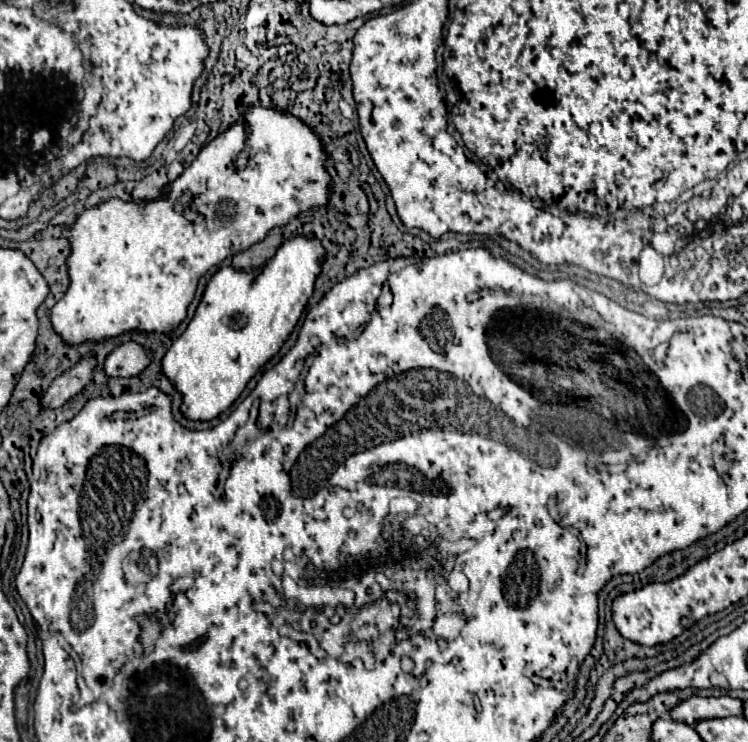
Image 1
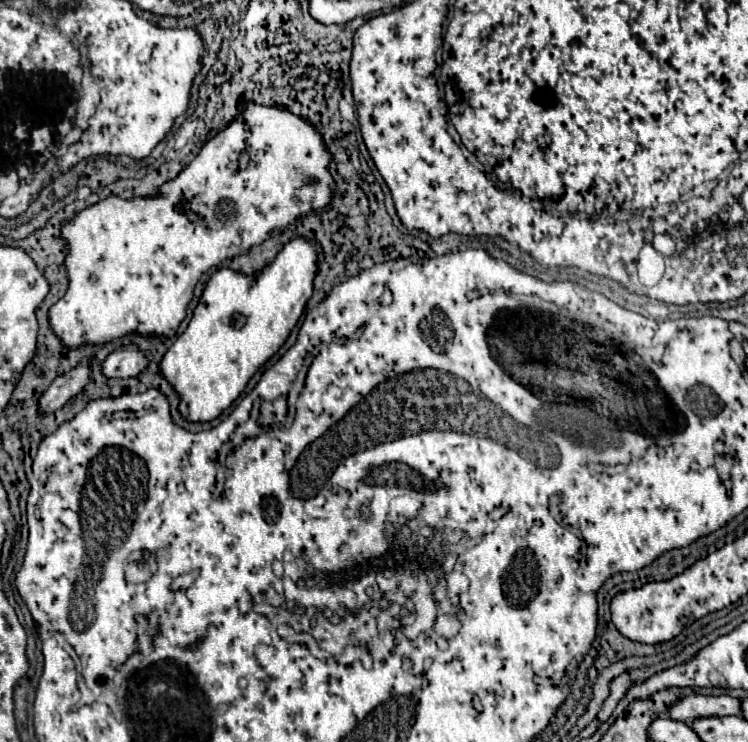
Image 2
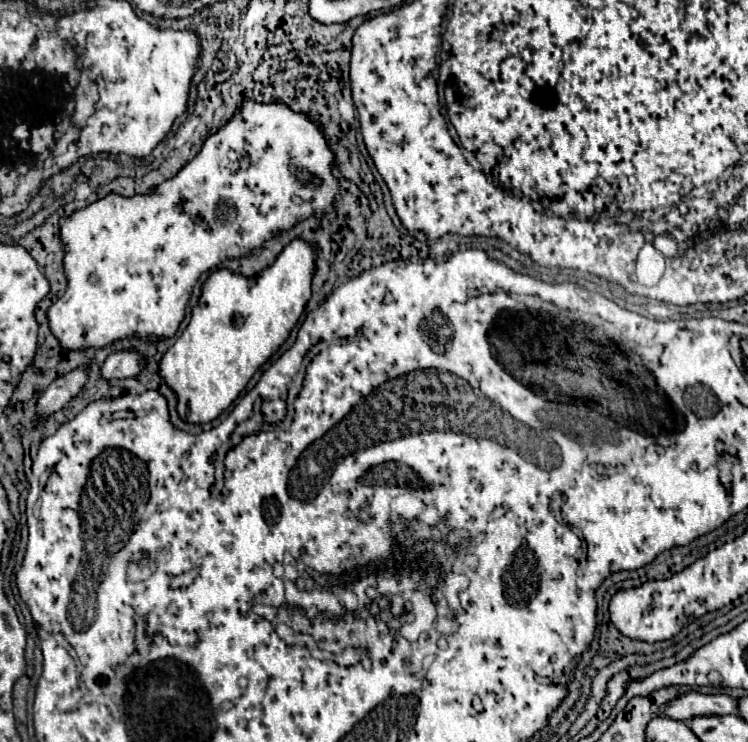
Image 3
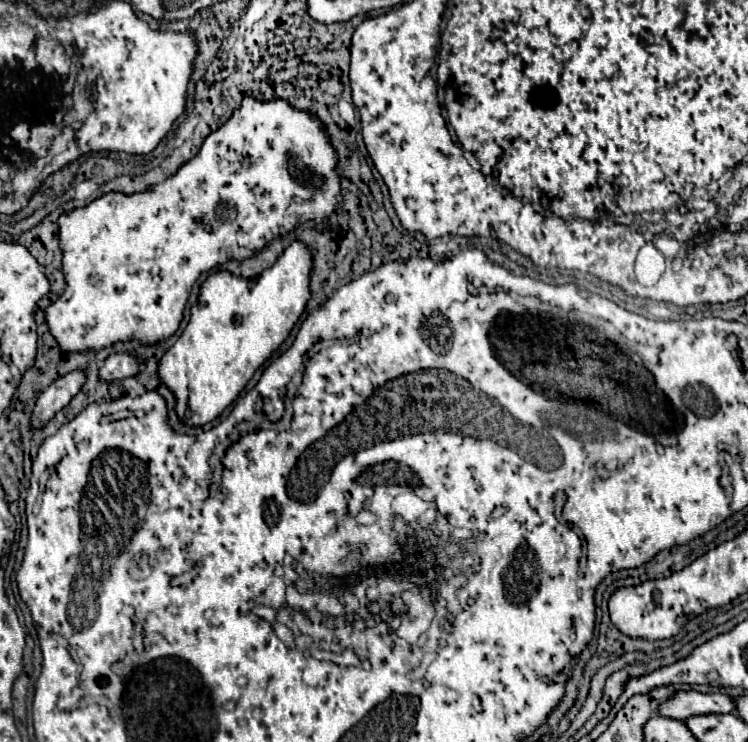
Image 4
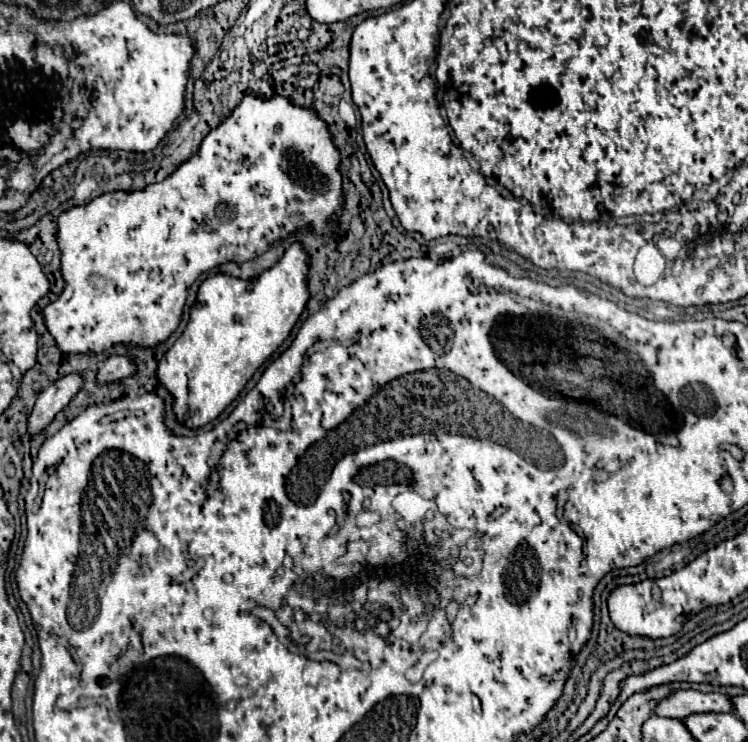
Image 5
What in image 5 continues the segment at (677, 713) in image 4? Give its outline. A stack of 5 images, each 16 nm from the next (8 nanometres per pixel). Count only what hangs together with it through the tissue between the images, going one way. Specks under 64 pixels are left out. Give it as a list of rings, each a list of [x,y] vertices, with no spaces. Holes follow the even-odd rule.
[[[672,690],[666,698],[662,698],[654,712],[666,718],[686,718],[698,712],[732,712],[732,704],[728,696],[714,694],[714,692],[700,692],[700,690]]]

